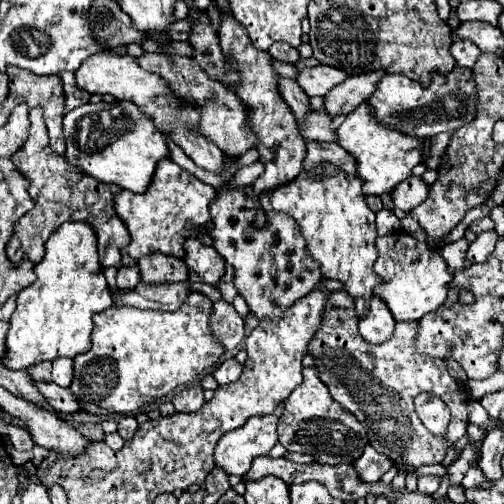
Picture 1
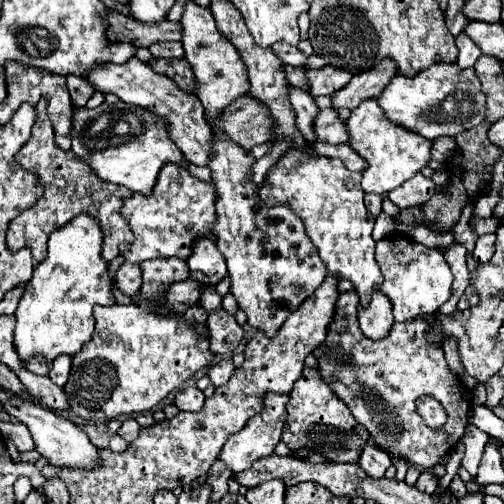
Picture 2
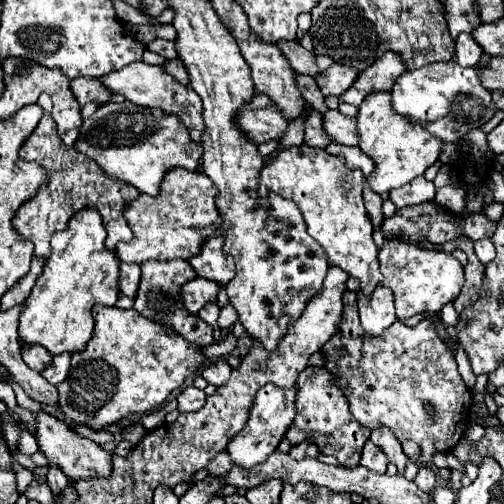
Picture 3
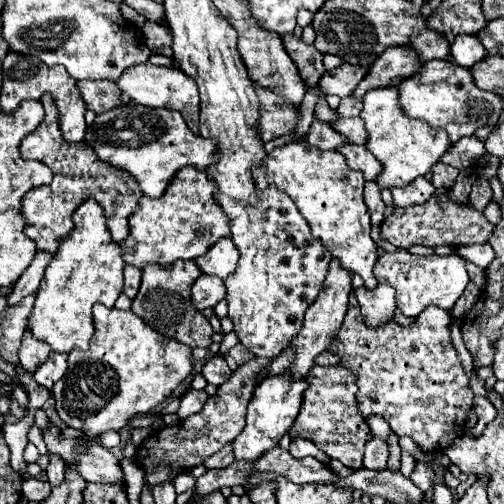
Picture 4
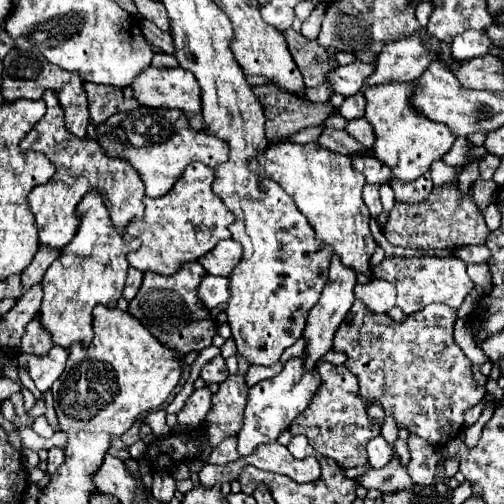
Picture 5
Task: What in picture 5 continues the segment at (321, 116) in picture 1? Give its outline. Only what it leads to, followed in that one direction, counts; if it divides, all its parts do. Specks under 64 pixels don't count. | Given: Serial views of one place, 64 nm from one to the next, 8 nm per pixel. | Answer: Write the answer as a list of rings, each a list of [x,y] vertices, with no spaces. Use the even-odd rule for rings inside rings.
[[[364,118],[350,120],[350,122],[348,122],[348,126],[346,126],[346,132],[348,132],[350,136],[354,136],[360,144],[368,146],[368,148],[372,148],[374,138],[376,138],[376,136],[372,136],[372,126],[370,126],[370,124],[368,124],[368,120],[364,120]]]

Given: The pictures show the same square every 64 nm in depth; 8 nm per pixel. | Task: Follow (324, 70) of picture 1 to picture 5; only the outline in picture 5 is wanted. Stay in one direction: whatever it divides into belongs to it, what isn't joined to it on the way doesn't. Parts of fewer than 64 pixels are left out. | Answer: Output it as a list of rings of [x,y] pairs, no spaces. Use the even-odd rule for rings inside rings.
[[[354,60],[348,66],[340,66],[340,68],[332,70],[328,80],[332,82],[334,92],[340,92],[344,96],[352,96],[362,90],[362,86],[366,84],[366,78],[374,72],[374,68],[376,68],[376,60],[372,60],[372,62]]]

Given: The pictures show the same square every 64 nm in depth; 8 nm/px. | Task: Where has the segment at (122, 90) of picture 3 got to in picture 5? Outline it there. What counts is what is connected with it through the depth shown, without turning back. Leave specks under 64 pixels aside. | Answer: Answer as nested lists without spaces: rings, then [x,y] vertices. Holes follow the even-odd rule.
[[[146,68],[138,78],[134,78],[132,84],[134,90],[134,98],[148,108],[180,108],[192,128],[202,130],[204,120],[200,116],[200,86],[196,84],[196,78],[192,76],[192,72],[186,72],[182,68]]]

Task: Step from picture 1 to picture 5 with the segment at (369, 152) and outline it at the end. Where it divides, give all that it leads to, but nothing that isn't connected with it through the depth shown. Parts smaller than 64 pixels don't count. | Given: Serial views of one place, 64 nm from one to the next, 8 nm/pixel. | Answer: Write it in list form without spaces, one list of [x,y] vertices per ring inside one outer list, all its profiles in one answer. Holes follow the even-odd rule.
[[[388,82],[364,90],[364,96],[368,100],[366,118],[376,132],[374,142],[376,158],[392,168],[392,178],[398,178],[402,182],[416,180],[418,176],[428,172],[430,164],[442,160],[442,156],[450,152],[456,140],[456,136],[452,136],[452,130],[446,124],[432,122],[424,114],[418,114],[414,110],[414,106],[410,104],[410,96],[414,90],[416,90],[414,82],[410,84]]]

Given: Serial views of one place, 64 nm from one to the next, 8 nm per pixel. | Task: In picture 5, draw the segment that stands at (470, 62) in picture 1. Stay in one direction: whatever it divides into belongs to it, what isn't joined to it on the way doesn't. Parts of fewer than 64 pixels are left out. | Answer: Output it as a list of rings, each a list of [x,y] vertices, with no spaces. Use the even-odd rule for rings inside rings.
[[[468,30],[452,40],[452,58],[454,60],[470,60],[476,56],[484,56],[488,52],[490,52],[488,36],[484,36],[484,32]]]

